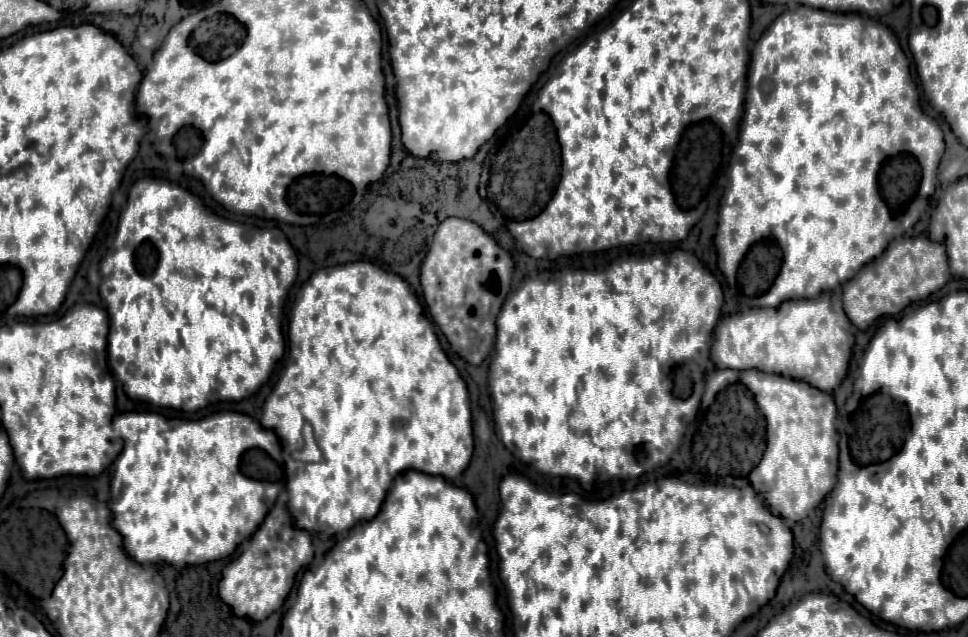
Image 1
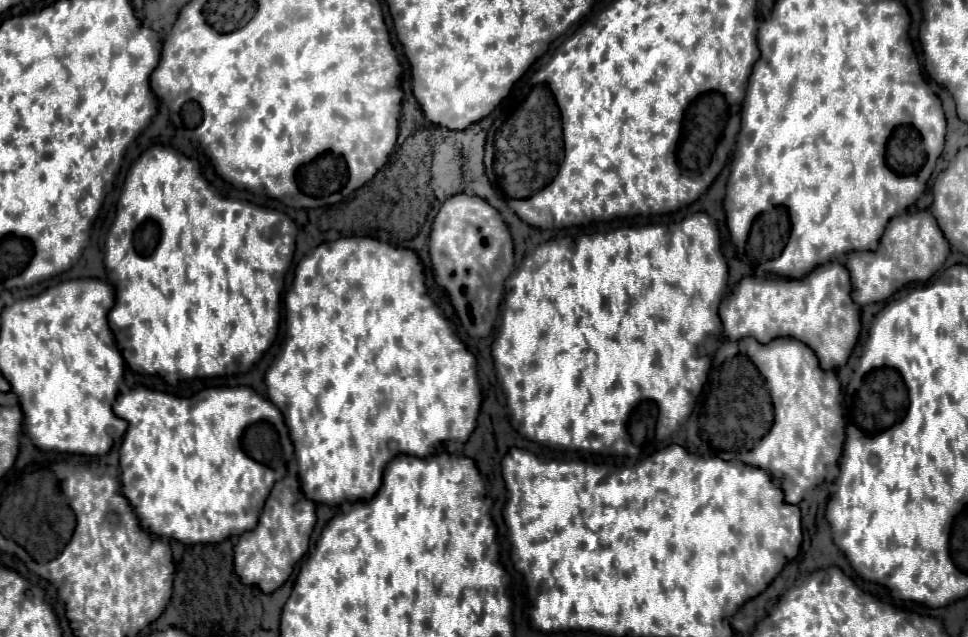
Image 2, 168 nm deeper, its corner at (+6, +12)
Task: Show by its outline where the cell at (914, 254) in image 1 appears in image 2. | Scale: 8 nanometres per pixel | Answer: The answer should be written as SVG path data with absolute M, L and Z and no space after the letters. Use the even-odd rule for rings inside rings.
M929 210L895 216L887 225L878 250L853 251L845 258L845 268L851 274L853 302L859 306L881 302L902 289L907 282L929 280L945 264L947 248L949 244Z

